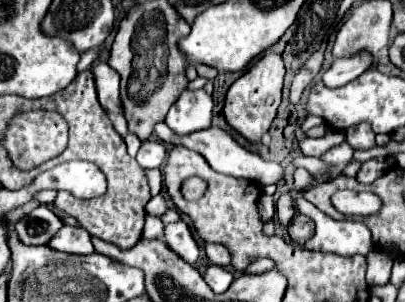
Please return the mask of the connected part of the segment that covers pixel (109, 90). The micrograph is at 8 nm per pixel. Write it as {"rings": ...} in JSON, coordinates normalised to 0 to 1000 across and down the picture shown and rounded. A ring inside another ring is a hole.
{"rings":[[[264,209],[230,215],[225,242],[235,255],[235,288],[240,288],[249,354],[264,368],[264,381],[269,381],[279,421],[289,427],[289,440],[299,454],[309,454],[314,401],[309,401],[304,354],[299,354],[299,321],[294,321],[294,268],[299,268],[294,242],[279,235]]]}

